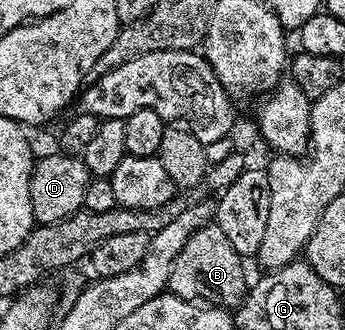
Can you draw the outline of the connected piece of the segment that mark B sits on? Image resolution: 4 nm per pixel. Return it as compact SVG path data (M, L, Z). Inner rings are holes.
M210 222L195 230L186 240L182 252L173 260L170 266L170 278L168 291L174 296L191 300L194 302L204 302L210 306L220 306L226 310L233 310L244 301L247 291L247 280L245 284L245 264L246 261L237 253L235 246L231 246L230 240L223 235L223 230L219 230L216 222Z

